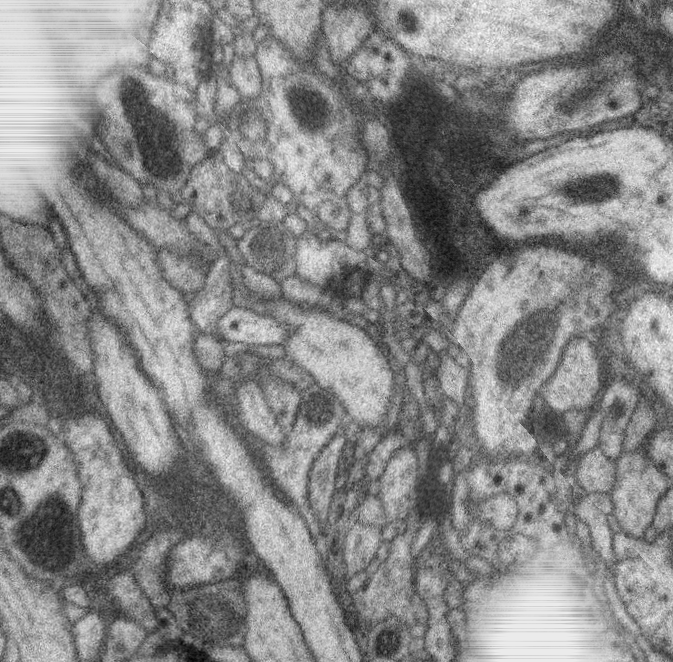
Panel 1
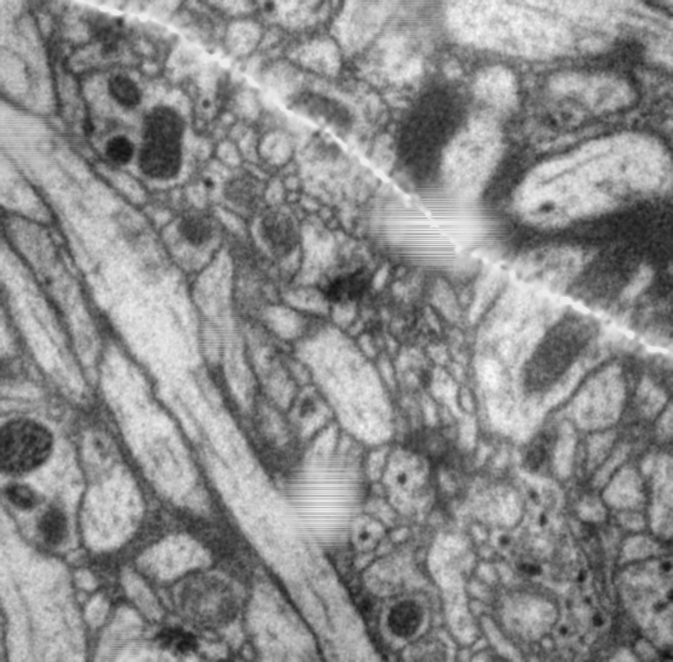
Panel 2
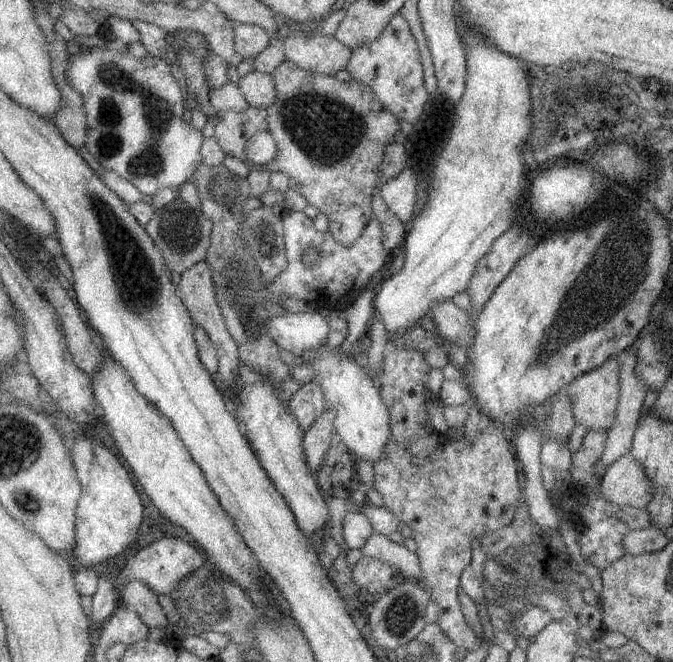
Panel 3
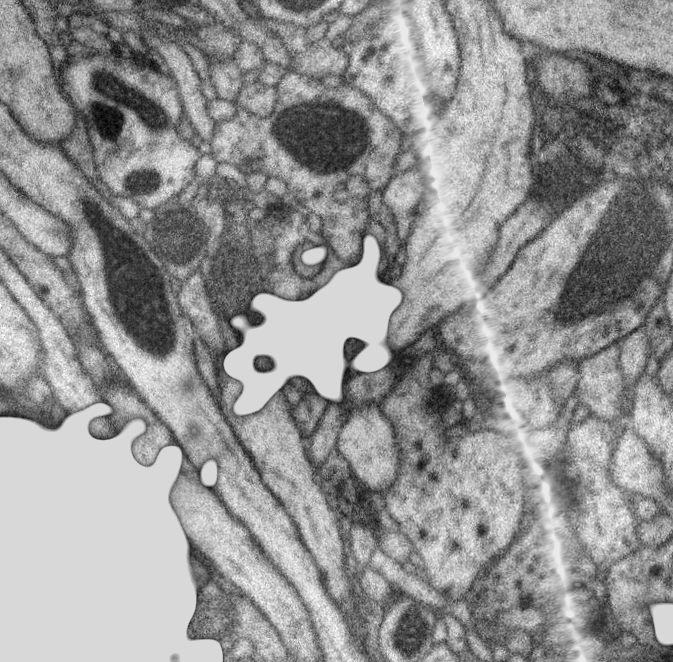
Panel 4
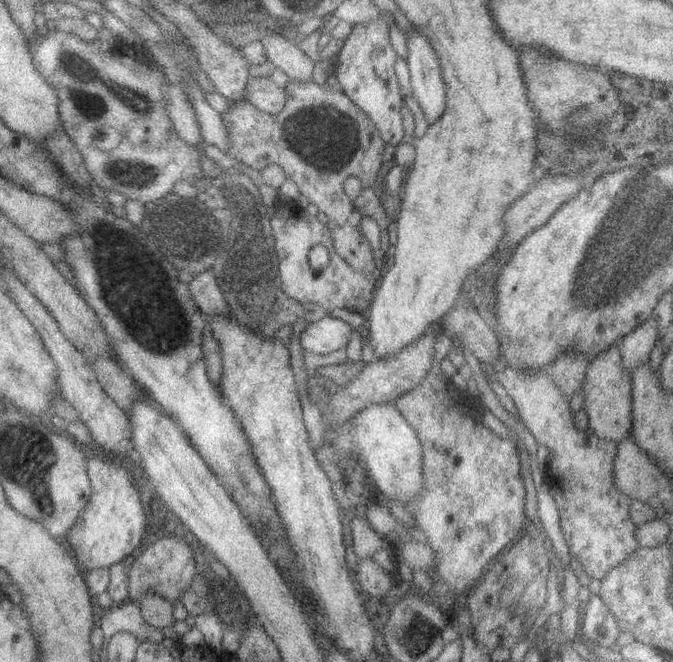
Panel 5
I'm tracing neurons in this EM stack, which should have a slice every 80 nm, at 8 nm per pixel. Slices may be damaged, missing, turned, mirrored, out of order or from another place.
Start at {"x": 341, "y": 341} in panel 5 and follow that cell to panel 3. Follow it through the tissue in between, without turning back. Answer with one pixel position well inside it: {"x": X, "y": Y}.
{"x": 294, "y": 333}

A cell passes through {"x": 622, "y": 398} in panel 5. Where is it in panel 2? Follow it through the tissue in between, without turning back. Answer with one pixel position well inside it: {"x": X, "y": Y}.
{"x": 597, "y": 405}

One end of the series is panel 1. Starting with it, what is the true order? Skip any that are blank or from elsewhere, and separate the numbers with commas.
1, 2, 3, 4, 5

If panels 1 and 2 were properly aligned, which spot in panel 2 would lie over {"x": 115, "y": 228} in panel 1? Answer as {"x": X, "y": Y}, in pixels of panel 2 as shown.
{"x": 108, "y": 214}

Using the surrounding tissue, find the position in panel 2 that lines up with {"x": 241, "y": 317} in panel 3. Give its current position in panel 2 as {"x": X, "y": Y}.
{"x": 255, "y": 315}

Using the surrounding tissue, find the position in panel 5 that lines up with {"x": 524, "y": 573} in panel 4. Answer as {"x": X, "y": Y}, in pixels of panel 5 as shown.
{"x": 520, "y": 568}

